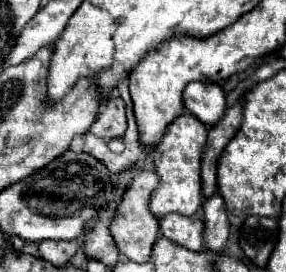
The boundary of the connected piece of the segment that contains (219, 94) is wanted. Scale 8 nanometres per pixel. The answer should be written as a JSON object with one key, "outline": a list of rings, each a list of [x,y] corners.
{"outline":[[[190,83],[184,91],[186,109],[204,125],[216,125],[226,113],[226,93],[218,83]]]}

